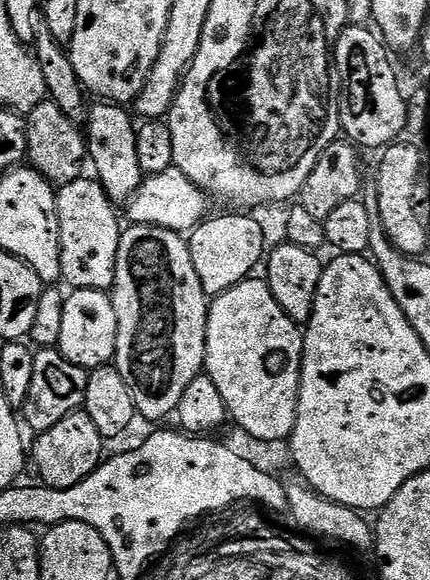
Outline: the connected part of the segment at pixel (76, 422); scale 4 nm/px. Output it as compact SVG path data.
M86 411L71 413L61 423L49 427L49 431L38 434L29 445L29 461L39 472L38 480L51 489L68 489L81 483L104 460L105 438L89 419Z

